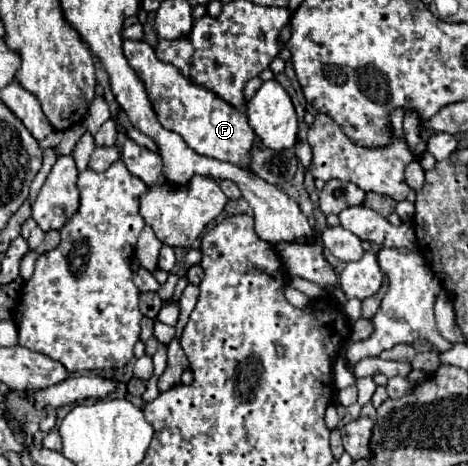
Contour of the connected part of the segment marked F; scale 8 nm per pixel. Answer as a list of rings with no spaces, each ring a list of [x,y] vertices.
[[[127,39],[123,43],[123,51],[129,65],[143,81],[153,109],[157,113],[157,119],[165,129],[181,135],[185,143],[199,155],[241,165],[241,169],[249,169],[245,161],[249,161],[249,149],[253,149],[255,131],[247,123],[247,115],[243,111],[237,113],[235,107],[219,99],[215,93],[185,79],[173,65],[159,61],[155,57],[155,51],[145,41]]]

